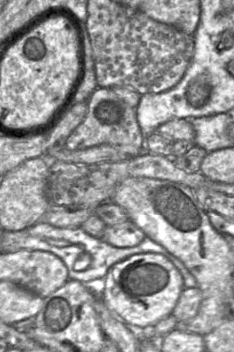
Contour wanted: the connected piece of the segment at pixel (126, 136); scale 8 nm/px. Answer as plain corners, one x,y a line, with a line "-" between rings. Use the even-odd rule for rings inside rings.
98,87
87,103
88,111
83,122
68,137
64,148
76,151
102,144
144,148
146,137
139,127
136,108
126,104
111,88

